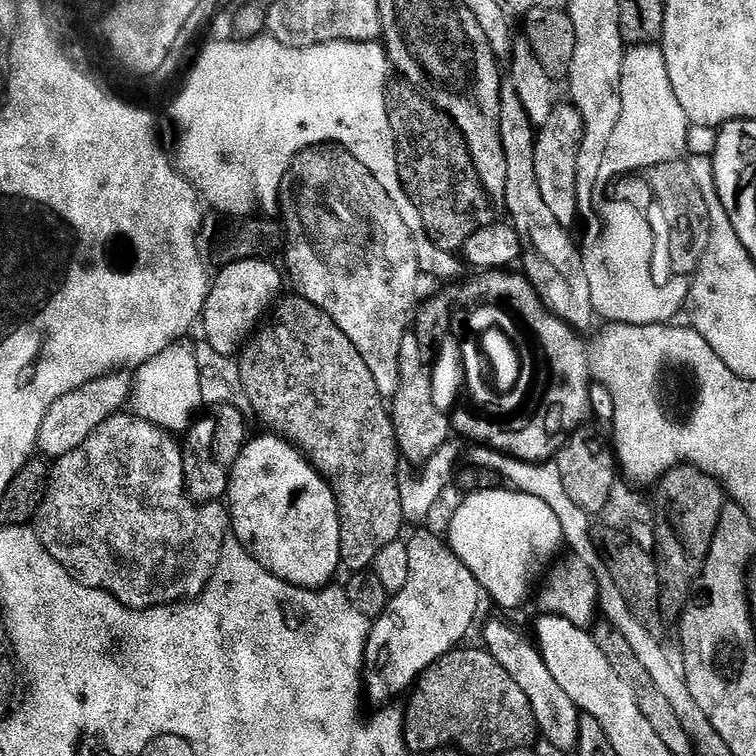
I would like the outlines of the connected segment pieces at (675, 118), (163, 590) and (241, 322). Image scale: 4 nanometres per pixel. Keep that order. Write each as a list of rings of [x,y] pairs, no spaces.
[[[655,43],[641,44],[625,51],[621,98],[621,118],[602,163],[600,179],[604,182],[627,172],[639,173],[645,168],[653,168],[663,160],[681,159],[688,148],[688,115],[682,110],[678,94],[674,94],[674,86],[670,84],[663,47]]]
[[[117,414],[102,422],[102,426],[98,426],[98,430],[94,430],[94,434],[90,434],[90,438],[82,442],[82,446],[78,446],[78,450],[70,450],[70,454],[55,461],[50,472],[48,493],[44,495],[44,501],[34,521],[34,531],[45,550],[80,584],[87,588],[100,588],[103,592],[109,592],[130,608],[157,608],[163,604],[187,602],[204,591],[212,577],[212,571],[216,569],[225,539],[229,535],[230,517],[223,503],[201,504],[189,496],[188,487],[184,484],[184,450],[181,441],[173,433],[140,417]]]
[[[264,258],[226,264],[219,270],[221,272],[217,276],[215,273],[208,289],[202,328],[204,324],[205,341],[212,345],[214,350],[223,356],[232,356],[259,327],[260,318],[268,310],[270,312],[273,305],[277,303],[281,295],[279,294],[280,272],[272,265],[272,262]]]

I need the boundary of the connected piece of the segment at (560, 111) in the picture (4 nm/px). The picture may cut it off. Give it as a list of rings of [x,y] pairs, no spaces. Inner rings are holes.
[[[572,102],[557,103],[548,121],[539,129],[536,138],[535,169],[538,170],[538,186],[542,190],[542,198],[545,199],[546,206],[553,211],[554,218],[558,218],[558,222],[562,222],[562,226],[567,229],[571,229],[572,223],[580,216],[575,183],[579,147],[582,146],[583,138],[582,114]]]

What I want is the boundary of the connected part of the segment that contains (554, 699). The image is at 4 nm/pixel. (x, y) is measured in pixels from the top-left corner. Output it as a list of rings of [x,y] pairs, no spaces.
[[[492,620],[485,626],[484,642],[483,645],[489,655],[500,663],[502,670],[506,670],[510,678],[514,678],[514,682],[518,682],[518,686],[522,686],[522,694],[530,698],[539,735],[554,746],[558,746],[559,750],[569,754],[575,753],[576,743],[580,737],[582,713],[574,702],[570,702],[566,690],[562,690],[562,686],[554,682],[554,674],[550,674],[549,668],[546,667],[540,649],[531,639],[523,640],[510,625],[503,624],[500,620]]]

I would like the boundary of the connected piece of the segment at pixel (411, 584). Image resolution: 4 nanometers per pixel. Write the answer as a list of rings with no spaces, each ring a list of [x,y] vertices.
[[[432,532],[407,537],[410,558],[406,586],[389,599],[386,610],[371,621],[364,647],[362,684],[380,702],[396,698],[409,681],[418,679],[432,663],[465,643],[472,623],[478,620],[478,596],[482,591],[474,574],[456,557],[447,539]]]

